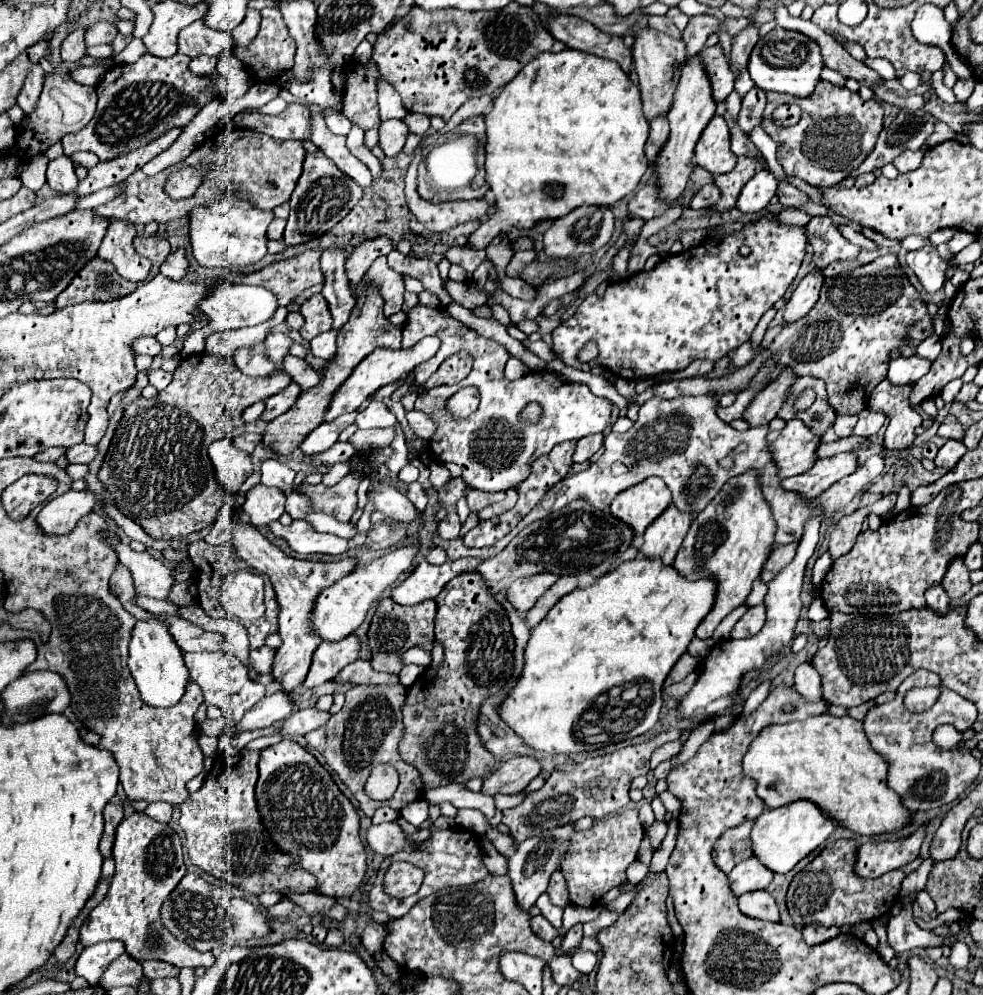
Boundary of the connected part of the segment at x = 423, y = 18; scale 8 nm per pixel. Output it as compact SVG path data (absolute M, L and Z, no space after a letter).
M510 2L506 8L502 10L490 10L486 14L470 14L470 12L464 12L464 10L422 10L420 6L414 6L410 10L408 16L400 18L394 26L386 28L382 34L378 34L378 40L374 44L374 52L372 52L372 58L374 62L378 62L380 66L380 74L382 78L402 96L402 104L408 112L420 112L420 114L426 114L426 116L440 116L442 120L448 120L466 100L474 98L474 96L484 96L484 94L494 94L498 88L504 88L528 62L532 62L538 54L542 52L562 52L566 46L564 42L556 40L554 36L550 36L550 32L544 28L544 24L540 22L538 14L534 14L534 10L530 6L522 6L518 2Z

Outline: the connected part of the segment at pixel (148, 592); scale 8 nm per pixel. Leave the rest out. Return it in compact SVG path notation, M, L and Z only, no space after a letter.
M122 542L114 548L118 552L118 560L130 568L138 596L168 598L174 586L174 574L162 560L154 558L150 552L134 552Z

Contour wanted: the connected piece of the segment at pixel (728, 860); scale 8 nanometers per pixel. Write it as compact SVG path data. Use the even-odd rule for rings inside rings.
M748 820L736 828L726 830L716 846L714 846L714 860L718 864L720 870L724 870L726 874L740 864L742 860L752 856L752 840L750 840L750 830L754 826L754 820Z

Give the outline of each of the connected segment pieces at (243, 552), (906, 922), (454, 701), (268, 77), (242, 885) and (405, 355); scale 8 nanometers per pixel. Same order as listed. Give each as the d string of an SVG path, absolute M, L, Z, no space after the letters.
M238 510L230 524L232 542L236 546L238 556L252 568L256 568L262 574L270 576L270 582L276 592L276 600L280 604L278 614L278 634L282 638L282 646L276 650L274 670L272 676L282 682L282 690L292 692L298 684L304 682L312 654L316 646L322 644L322 638L314 632L314 604L316 598L326 590L328 586L334 586L340 578L348 576L356 568L356 558L342 558L336 562L314 562L314 560L298 560L286 556L278 546L274 546L258 528L254 528L246 518L242 518L242 512Z
M902 896L904 908L898 916L890 918L888 924L888 944L894 948L896 954L908 952L912 948L924 948L928 946L939 947L943 944L943 936L936 936L930 930L922 930L916 926L912 918L912 902L910 896Z
M478 572L460 574L458 578L450 580L446 584L446 590L438 594L436 602L438 602L436 642L442 644L444 648L444 662L432 682L422 682L420 678L408 688L406 704L402 708L406 734L404 734L404 740L400 742L402 760L422 770L422 776L426 778L426 790L438 788L450 782L466 784L470 778L484 778L494 772L494 764L496 764L494 756L484 748L478 734L480 708L486 698L516 686L522 674L522 666L518 666L514 658L516 640L512 634L512 624L508 620L508 614L504 606L494 598L490 586Z
M264 8L262 12L262 24L258 36L248 44L248 46L234 46L232 52L242 60L242 64L248 68L250 76L256 82L276 82L278 74L284 70L290 70L294 66L294 54L296 54L296 44L290 38L286 24L282 20L280 10L276 8Z
M242 748L236 758L238 762L228 762L226 768L218 768L218 762L214 762L202 788L190 794L190 798L180 806L180 828L186 834L188 856L194 866L250 894L282 894L282 890L318 892L314 876L292 868L292 858L288 854L280 854L260 822L254 798L258 754L258 750Z
M426 336L426 338L422 338L422 340L420 340L416 346L412 346L412 348L398 348L398 350L392 350L392 348L378 348L378 350L370 352L370 354L356 366L354 374L350 374L350 378L340 386L338 394L334 394L334 402L330 404L330 408L328 408L324 420L330 422L330 420L334 420L334 418L338 418L338 416L342 416L342 414L346 414L346 412L358 410L358 408L362 406L362 402L366 400L366 396L370 396L370 394L374 394L376 390L380 390L382 386L386 386L386 384L390 384L390 382L396 382L396 380L400 380L402 376L410 374L418 364L430 360L430 358L438 352L438 348L440 348L440 340L438 340L436 336Z

